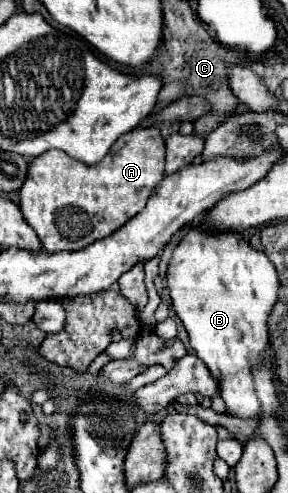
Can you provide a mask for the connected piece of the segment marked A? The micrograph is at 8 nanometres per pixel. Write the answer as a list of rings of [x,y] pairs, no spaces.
[[[135,128],[129,134],[123,134],[111,148],[101,162],[95,166],[85,166],[75,158],[69,158],[61,150],[49,150],[31,160],[25,184],[19,190],[19,206],[27,224],[37,232],[43,248],[47,252],[63,252],[63,250],[83,250],[93,242],[107,238],[109,234],[117,232],[125,226],[135,214],[139,214],[149,196],[153,194],[155,186],[165,178],[165,140],[159,128]]]

